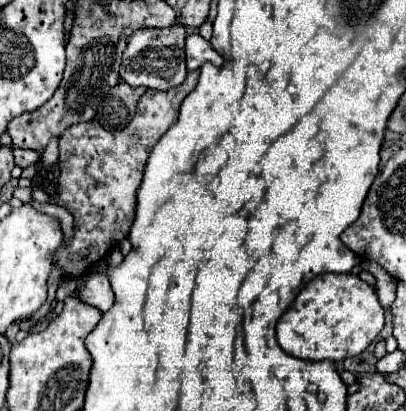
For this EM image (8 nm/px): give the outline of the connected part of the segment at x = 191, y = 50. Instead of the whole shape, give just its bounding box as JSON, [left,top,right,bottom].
[185,35,223,71]

